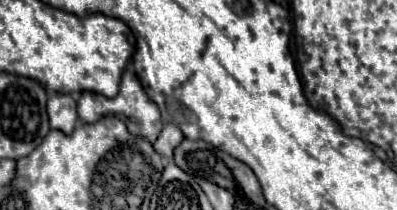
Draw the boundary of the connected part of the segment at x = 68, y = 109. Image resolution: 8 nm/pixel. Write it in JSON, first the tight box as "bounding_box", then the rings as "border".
{"bounding_box":[47,93,77,131],"border":[[[51,93],[47,101],[47,115],[51,127],[61,127],[61,131],[73,131],[77,125],[77,103],[73,95],[67,93]]]}

